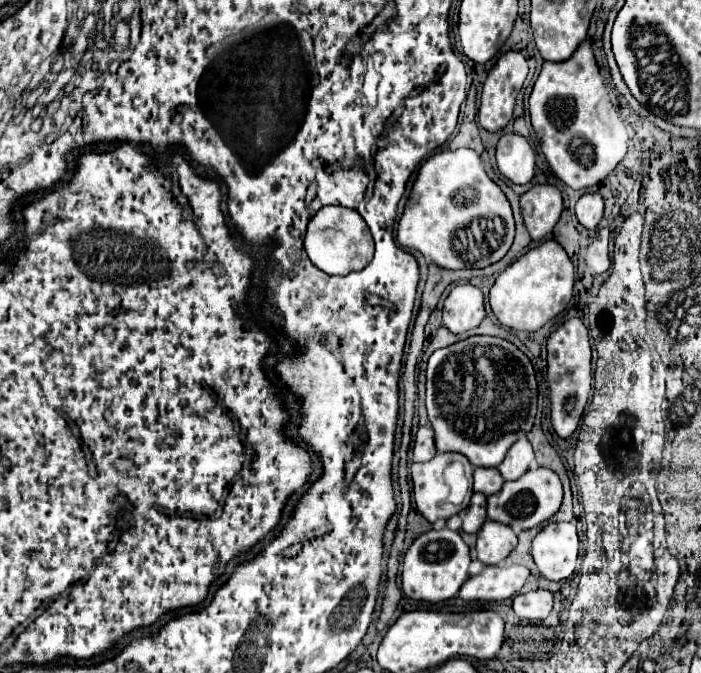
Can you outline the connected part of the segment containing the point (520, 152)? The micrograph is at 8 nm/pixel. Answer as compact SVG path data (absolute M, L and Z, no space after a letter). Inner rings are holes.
M508 132L496 144L498 170L514 184L526 184L534 176L534 150L520 134Z

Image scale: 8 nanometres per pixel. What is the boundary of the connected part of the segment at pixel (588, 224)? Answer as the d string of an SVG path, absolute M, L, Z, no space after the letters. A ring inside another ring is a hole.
M586 192L576 202L576 218L588 230L594 230L598 226L598 222L602 220L602 214L604 214L604 200L598 192Z

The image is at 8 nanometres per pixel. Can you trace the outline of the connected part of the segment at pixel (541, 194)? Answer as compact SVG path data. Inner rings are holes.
M534 184L520 196L524 224L532 240L540 242L556 226L562 212L562 192L552 184Z

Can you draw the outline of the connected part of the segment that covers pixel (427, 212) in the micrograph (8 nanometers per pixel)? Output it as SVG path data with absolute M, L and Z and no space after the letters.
M458 148L458 150L442 150L430 156L418 170L418 176L412 184L410 196L406 200L404 212L398 220L398 242L410 250L422 252L426 258L430 258L440 268L464 268L466 262L460 258L460 254L454 250L452 238L458 228L468 226L474 218L494 218L500 216L506 228L506 236L503 237L500 246L488 256L488 264L498 262L512 246L514 240L514 218L512 208L504 192L498 184L494 184L488 174L484 172L480 156L470 148Z

